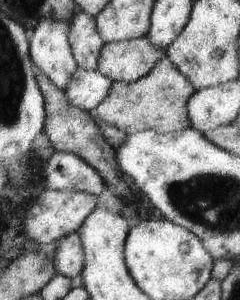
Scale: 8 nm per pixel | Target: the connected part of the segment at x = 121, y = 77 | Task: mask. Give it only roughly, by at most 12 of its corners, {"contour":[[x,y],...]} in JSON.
{"contour":[[148,36],[105,43],[96,70],[112,82],[144,78],[166,52]]}

